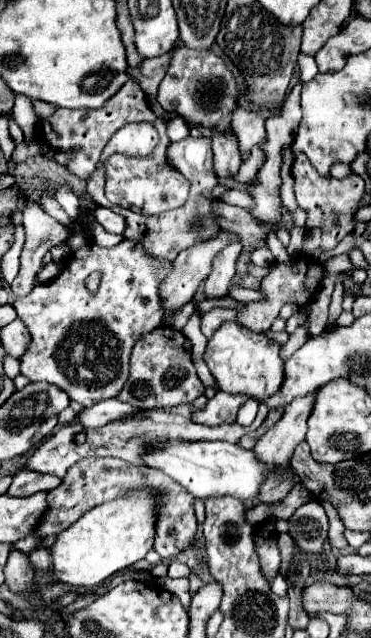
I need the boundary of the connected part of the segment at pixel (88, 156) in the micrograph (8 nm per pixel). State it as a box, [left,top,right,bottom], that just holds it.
[41,81,167,179]

